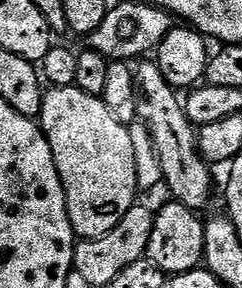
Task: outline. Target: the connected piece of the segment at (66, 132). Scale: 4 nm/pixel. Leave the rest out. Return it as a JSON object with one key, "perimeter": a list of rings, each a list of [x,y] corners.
{"perimeter":[[[75,85],[52,87],[45,94],[38,126],[50,145],[54,165],[58,169],[60,180],[64,186],[64,196],[73,232],[81,240],[102,238],[104,234],[114,230],[115,226],[126,216],[127,211],[138,203],[134,141],[130,137],[128,127],[119,123],[114,117],[114,113],[110,113],[103,98],[96,98]]]}

